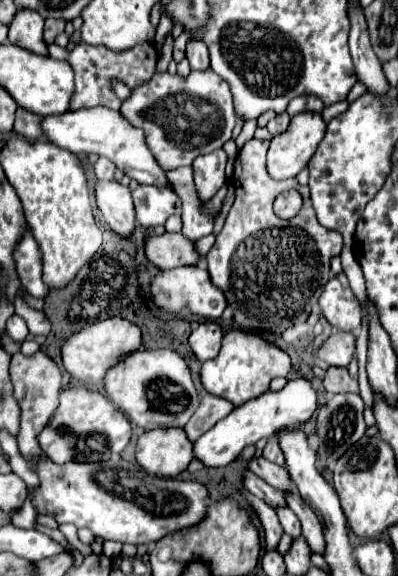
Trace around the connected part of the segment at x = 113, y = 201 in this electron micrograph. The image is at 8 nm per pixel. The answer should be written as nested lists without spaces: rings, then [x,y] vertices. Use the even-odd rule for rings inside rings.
[[[98,181],[94,187],[96,205],[110,225],[122,237],[128,237],[134,231],[134,205],[130,189],[118,181]]]

